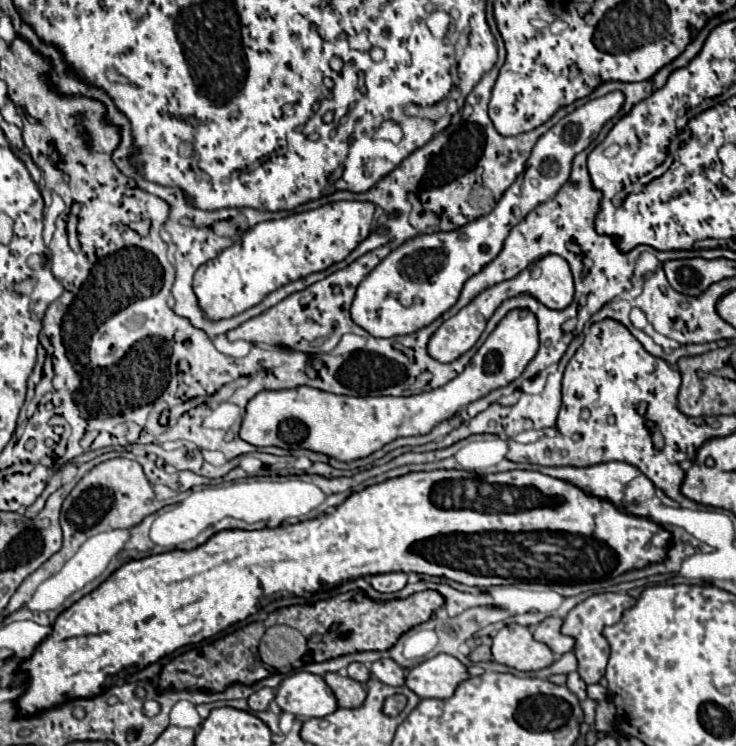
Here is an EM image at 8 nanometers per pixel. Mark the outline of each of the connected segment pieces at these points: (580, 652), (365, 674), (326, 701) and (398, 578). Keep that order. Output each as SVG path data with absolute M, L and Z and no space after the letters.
M625 592L595 594L595 596L589 596L587 600L583 600L581 604L577 604L567 614L567 618L563 620L561 632L575 638L575 650L573 652L579 660L577 672L587 684L599 684L599 680L605 676L605 668L607 668L607 662L609 662L609 642L603 636L603 628L609 626L609 624L619 622L623 612L627 608L633 608L633 606L635 606L635 600Z
M353 662L347 666L347 672L349 672L349 678L361 682L361 684L367 684L369 678L371 678L371 672L365 664L359 664L359 662Z
M311 672L287 676L277 688L275 702L283 712L303 718L325 718L339 708L337 698L327 682Z
M389 572L389 574L377 574L377 576L369 576L369 584L381 592L381 594L391 594L391 592L399 592L407 586L407 574L397 574L397 572Z

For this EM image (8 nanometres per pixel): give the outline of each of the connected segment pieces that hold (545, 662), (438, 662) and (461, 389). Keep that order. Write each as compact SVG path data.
M509 624L493 638L493 660L515 670L541 670L555 662L549 646L537 642L529 628Z
M437 654L407 670L405 686L419 698L451 698L457 686L469 680L467 666L449 654Z
M511 310L497 324L497 328L489 334L489 338L483 342L483 346L475 352L475 356L465 366L465 370L457 378L453 378L451 382L447 382L445 386L441 386L437 390L423 392L417 396L399 396L399 398L395 398L395 396L363 396L363 398L337 396L337 394L329 394L329 392L309 388L309 386L299 386L293 390L263 390L255 398L249 400L239 436L253 446L277 446L277 448L285 448L285 450L305 448L305 450L327 454L327 456L337 458L341 462L365 458L365 456L381 450L385 444L393 442L399 436L429 434L437 424L453 418L469 402L475 402L475 400L487 396L489 392L511 384L513 380L517 380L523 374L525 366L533 360L537 350L539 350L539 334L537 334L535 314L529 310Z

